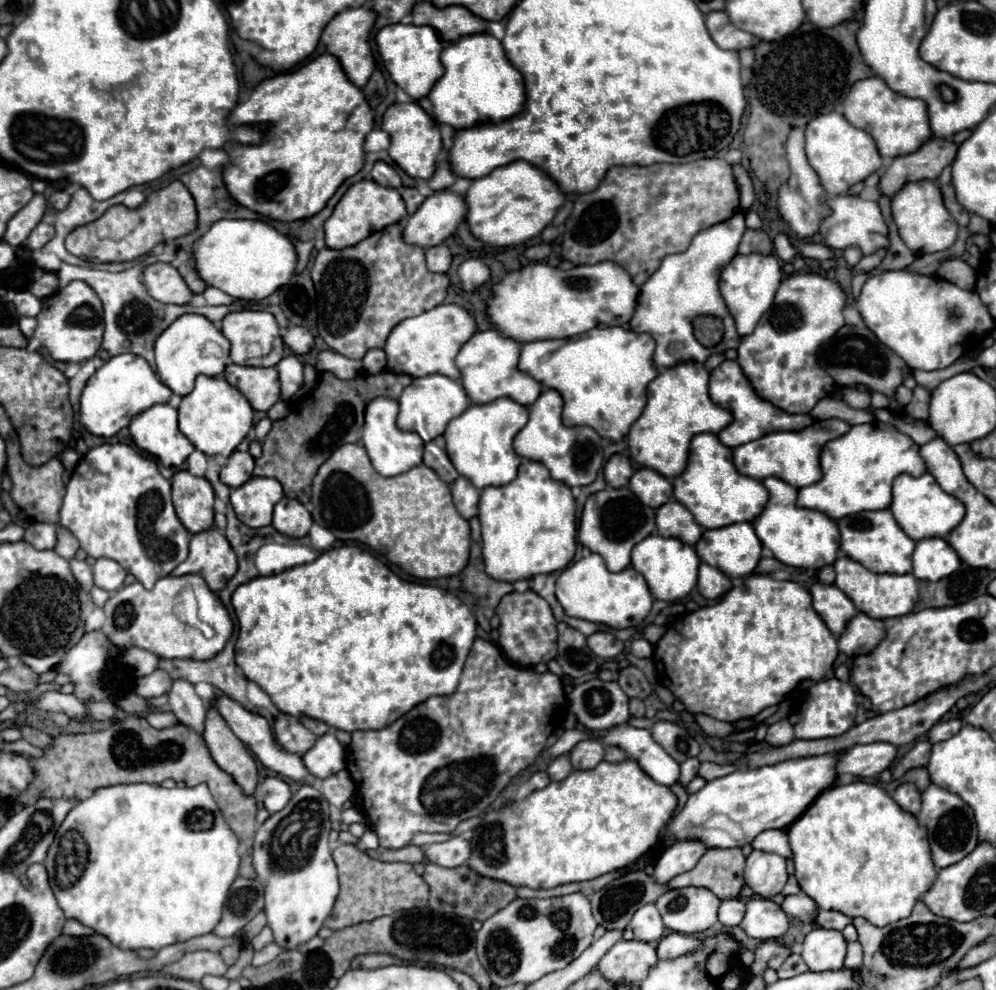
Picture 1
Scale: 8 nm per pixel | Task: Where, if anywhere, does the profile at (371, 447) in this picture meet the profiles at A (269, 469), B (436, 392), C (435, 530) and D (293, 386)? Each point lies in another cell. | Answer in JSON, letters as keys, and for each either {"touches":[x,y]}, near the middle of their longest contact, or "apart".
{"A":{"touches":[362,428]},"B":{"touches":[405,430]},"C":{"touches":[380,473]},"D":"apart"}

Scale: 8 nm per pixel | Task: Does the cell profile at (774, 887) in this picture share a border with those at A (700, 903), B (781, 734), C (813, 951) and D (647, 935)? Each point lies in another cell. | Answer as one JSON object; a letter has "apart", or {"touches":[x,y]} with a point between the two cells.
{"A":"apart","B":"apart","C":"apart","D":"apart"}

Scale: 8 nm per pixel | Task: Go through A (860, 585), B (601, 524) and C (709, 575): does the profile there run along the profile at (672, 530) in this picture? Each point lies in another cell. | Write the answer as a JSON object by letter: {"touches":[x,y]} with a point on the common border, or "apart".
{"A":"apart","B":{"touches":[655,520]},"C":"apart"}

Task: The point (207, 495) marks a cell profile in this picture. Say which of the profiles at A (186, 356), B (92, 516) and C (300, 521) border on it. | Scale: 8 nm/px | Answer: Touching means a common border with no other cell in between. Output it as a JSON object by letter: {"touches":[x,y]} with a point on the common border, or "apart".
{"A":"apart","B":{"touches":[175,510]},"C":"apart"}

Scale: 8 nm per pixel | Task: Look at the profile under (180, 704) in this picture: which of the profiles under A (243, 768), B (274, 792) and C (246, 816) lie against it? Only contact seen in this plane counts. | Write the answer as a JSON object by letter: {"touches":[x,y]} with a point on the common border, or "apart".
{"A":{"touches":[205,718]},"B":"apart","C":{"touches":[190,727]}}

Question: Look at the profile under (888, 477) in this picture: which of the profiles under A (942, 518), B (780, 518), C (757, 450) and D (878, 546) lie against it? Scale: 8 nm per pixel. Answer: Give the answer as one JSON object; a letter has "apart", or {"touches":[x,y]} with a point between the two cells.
{"A":{"touches":[896,477]},"B":{"touches":[812,509]},"C":{"touches":[820,459]},"D":{"touches":[862,511]}}

